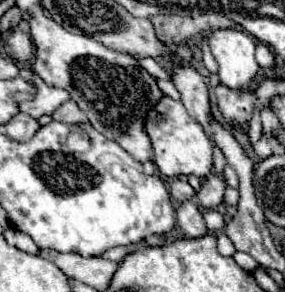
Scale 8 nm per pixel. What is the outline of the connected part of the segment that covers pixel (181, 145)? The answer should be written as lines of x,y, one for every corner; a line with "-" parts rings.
168,96
162,98
156,110
148,114
146,130
152,138
154,164
164,176
176,178
178,174
194,174
198,178
204,178
212,170
212,142
206,136
204,128
186,112
180,100
172,100

